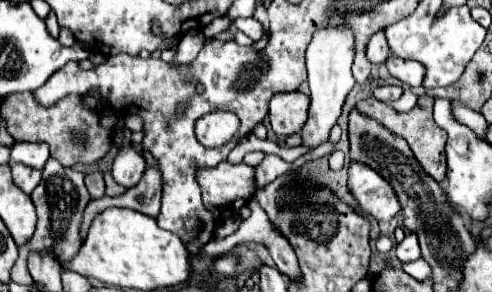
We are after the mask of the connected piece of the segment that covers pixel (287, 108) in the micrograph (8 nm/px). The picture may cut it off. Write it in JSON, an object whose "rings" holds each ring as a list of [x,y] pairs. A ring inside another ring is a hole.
{"rings":[[[291,91],[291,93],[277,93],[269,101],[269,123],[271,129],[279,137],[287,137],[293,133],[299,133],[301,127],[307,121],[307,109],[309,109],[309,97]]]}

